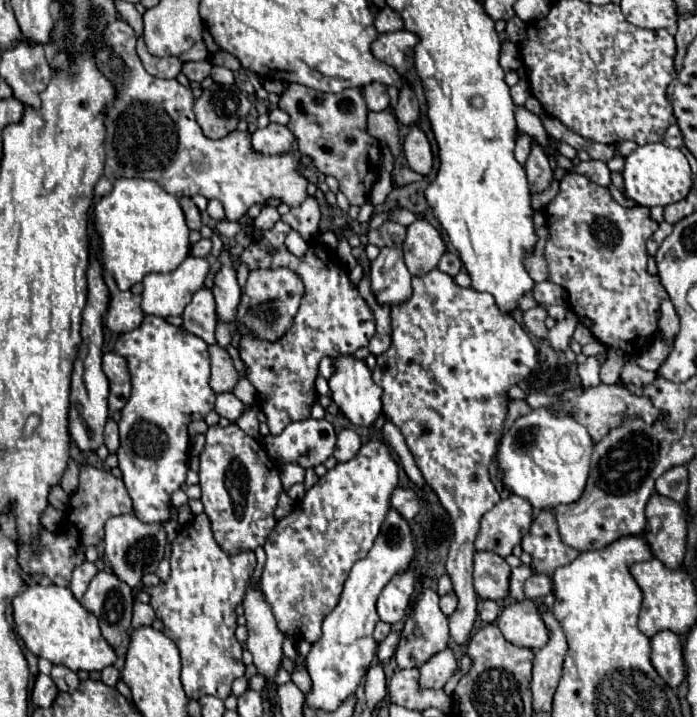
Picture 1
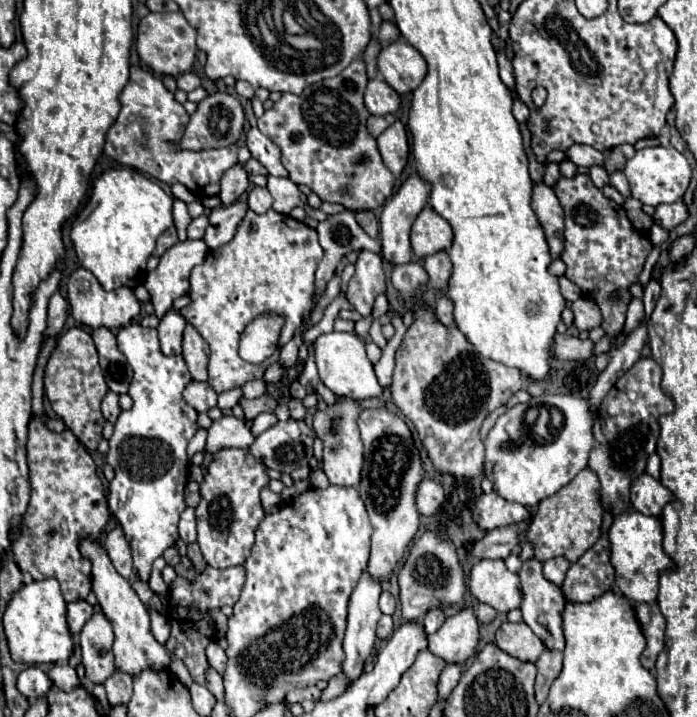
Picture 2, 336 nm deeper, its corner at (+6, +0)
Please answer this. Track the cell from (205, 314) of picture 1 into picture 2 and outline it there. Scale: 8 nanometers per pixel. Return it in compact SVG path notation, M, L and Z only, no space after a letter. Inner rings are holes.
M169 310L165 318L159 322L157 332L159 332L159 344L161 352L167 356L181 354L181 342L183 342L183 328L185 328L185 318L177 310Z

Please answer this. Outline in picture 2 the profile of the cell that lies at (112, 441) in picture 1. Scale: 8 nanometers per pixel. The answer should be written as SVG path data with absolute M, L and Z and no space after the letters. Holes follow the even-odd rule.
M109 390L109 392L105 394L105 398L103 398L103 402L101 402L101 412L103 412L103 416L105 416L107 422L113 424L113 422L117 420L121 408L119 408L119 396L117 396L115 392Z

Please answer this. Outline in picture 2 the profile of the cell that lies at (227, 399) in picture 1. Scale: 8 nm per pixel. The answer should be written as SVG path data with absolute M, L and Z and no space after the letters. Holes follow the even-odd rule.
M189 382L183 390L183 398L189 406L193 406L197 412L207 412L217 404L217 394L209 386L209 382Z

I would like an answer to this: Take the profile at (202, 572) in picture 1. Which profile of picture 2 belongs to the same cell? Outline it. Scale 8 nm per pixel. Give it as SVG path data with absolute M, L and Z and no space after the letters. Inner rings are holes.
M231 566L225 570L215 570L207 568L203 574L197 576L195 582L185 582L181 576L175 578L175 582L169 586L171 604L169 623L171 632L167 640L167 650L173 658L181 658L185 666L191 672L191 678L197 684L205 684L205 670L207 670L207 658L205 658L205 646L213 640L215 634L215 622L209 616L209 610L215 606L225 606L225 604L235 604L235 598L239 598L239 590L243 588L243 568L241 566Z

